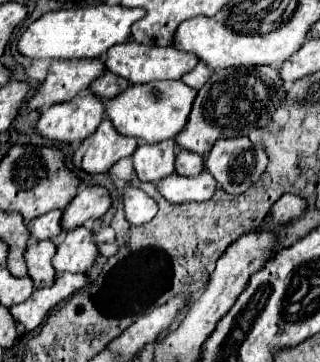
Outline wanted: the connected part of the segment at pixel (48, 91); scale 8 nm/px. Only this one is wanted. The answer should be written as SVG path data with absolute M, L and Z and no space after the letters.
M101 58L97 60L53 60L43 86L29 100L29 108L41 110L57 102L67 102L79 92L89 90L95 76L105 74Z

